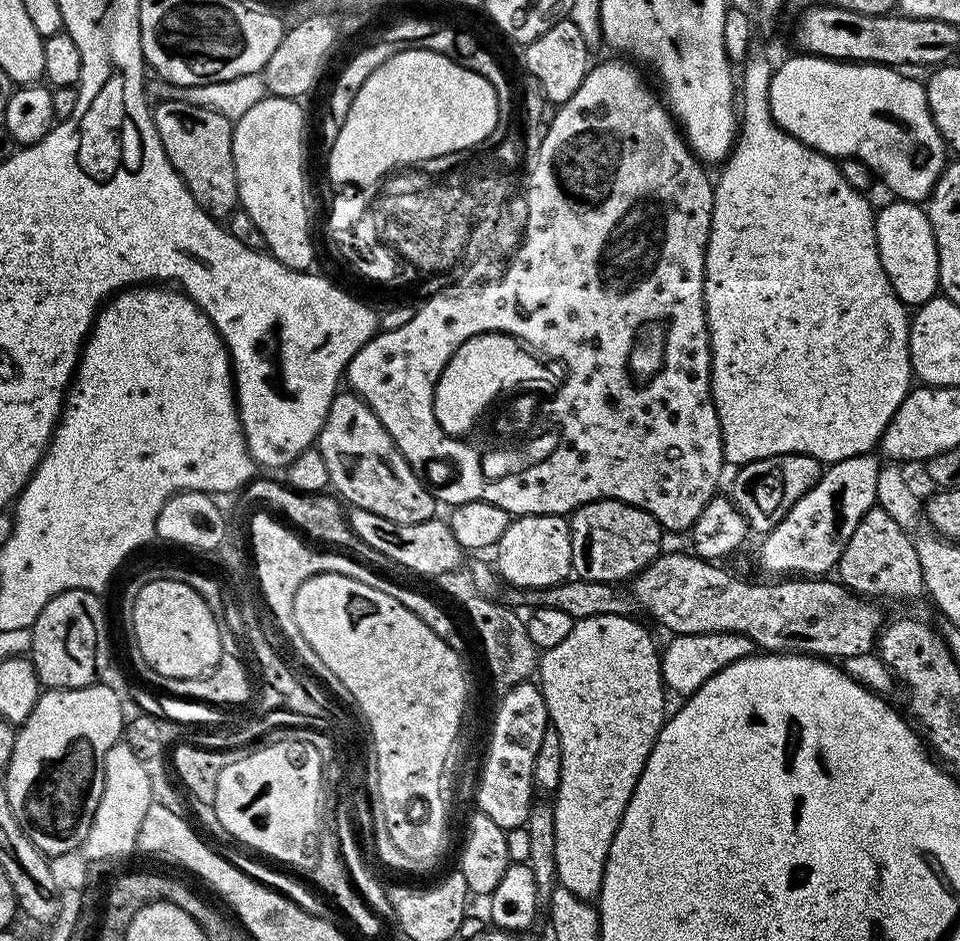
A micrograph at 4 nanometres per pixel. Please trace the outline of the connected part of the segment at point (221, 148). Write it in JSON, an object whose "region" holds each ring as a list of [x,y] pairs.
{"region":[[[161,99],[157,104],[150,112],[152,125],[160,135],[170,166],[174,166],[200,209],[217,218],[230,217],[240,203],[234,170],[233,121],[213,109],[188,105],[186,101]]]}

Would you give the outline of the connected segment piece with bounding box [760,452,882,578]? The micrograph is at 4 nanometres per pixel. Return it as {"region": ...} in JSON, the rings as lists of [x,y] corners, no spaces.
{"region":[[[872,452],[861,456],[846,456],[837,464],[823,469],[818,482],[763,537],[760,544],[760,564],[772,574],[791,574],[796,578],[820,578],[831,573],[840,561],[850,534],[871,508],[877,507],[878,478],[882,461]]]}

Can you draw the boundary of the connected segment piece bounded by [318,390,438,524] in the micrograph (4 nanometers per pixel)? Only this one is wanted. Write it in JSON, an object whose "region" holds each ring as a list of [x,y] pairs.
{"region":[[[341,391],[332,400],[332,411],[326,414],[318,447],[326,462],[329,485],[336,487],[335,491],[351,507],[382,514],[382,518],[390,518],[390,522],[407,524],[426,522],[437,515],[436,497],[414,474],[370,405],[351,391]]]}

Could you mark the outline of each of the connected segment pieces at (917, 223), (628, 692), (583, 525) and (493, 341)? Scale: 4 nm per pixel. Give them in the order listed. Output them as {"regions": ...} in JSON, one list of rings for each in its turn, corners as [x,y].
{"regions":[[[[899,198],[876,212],[876,241],[882,258],[882,270],[890,278],[894,294],[905,306],[919,306],[933,300],[940,292],[938,250],[927,211],[919,203]]],[[[631,615],[595,616],[575,621],[570,634],[566,634],[565,640],[558,642],[558,646],[543,649],[538,660],[540,692],[544,695],[551,727],[555,728],[560,736],[560,749],[562,750],[562,774],[560,775],[560,785],[554,793],[556,805],[552,808],[552,860],[556,863],[556,876],[560,879],[558,880],[559,887],[565,888],[571,894],[587,902],[595,901],[599,897],[600,887],[604,881],[606,858],[610,854],[610,842],[614,842],[614,834],[622,822],[622,814],[634,794],[638,778],[650,758],[650,750],[666,719],[666,711],[664,712],[666,687],[661,679],[661,657],[658,655],[658,648],[656,650],[656,644],[648,637],[647,630],[642,625],[635,624],[632,619]]],[[[595,500],[571,513],[572,570],[579,579],[594,582],[631,581],[648,563],[661,555],[660,524],[650,513],[617,500]]],[[[482,334],[472,338],[472,342],[468,342],[452,360],[436,394],[436,412],[440,422],[446,426],[446,430],[456,434],[452,436],[452,440],[460,448],[474,452],[480,470],[488,478],[494,478],[494,484],[516,476],[522,478],[522,474],[532,472],[538,464],[542,464],[544,458],[554,456],[558,452],[558,418],[554,418],[552,414],[552,406],[556,406],[556,396],[550,373],[554,370],[564,370],[562,362],[555,360],[550,364],[542,364],[542,356],[539,354],[508,356],[509,340],[506,334]]]]}

